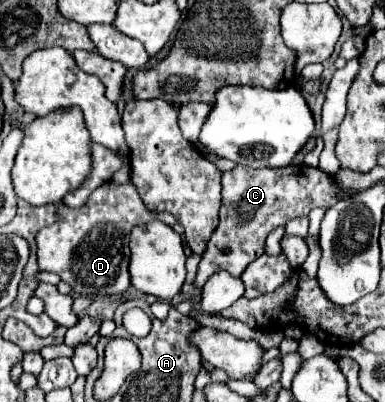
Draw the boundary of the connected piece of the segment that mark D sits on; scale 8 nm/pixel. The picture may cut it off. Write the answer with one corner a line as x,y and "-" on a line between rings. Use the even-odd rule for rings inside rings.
107,182
93,192
93,198
81,208
73,210
65,204
57,208
59,220
51,226
45,226
37,232
37,258
39,268
45,272
55,272
71,284
77,294
93,296
93,294
107,294
107,296
121,296
131,286
129,278
129,236
131,230
139,224
161,220
161,222
175,222
175,218
167,212
149,212
145,210
137,188
127,184

